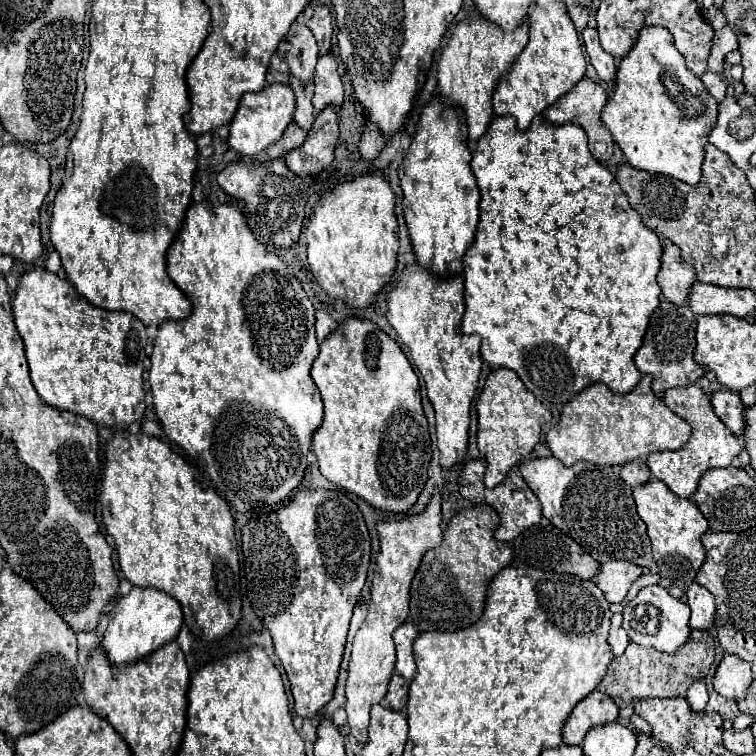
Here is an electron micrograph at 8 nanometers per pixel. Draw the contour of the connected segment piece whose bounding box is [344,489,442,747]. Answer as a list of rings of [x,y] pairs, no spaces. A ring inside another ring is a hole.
[[[432,491],[432,499],[426,509],[418,515],[402,515],[390,521],[378,521],[378,539],[380,553],[376,557],[374,579],[370,585],[370,607],[364,623],[354,635],[352,655],[348,661],[348,679],[346,679],[346,713],[352,735],[362,747],[368,741],[368,721],[370,707],[380,703],[388,691],[390,677],[394,673],[394,641],[392,633],[406,621],[408,601],[410,601],[410,583],[424,557],[432,547],[438,547],[442,541],[442,517],[440,517],[440,491]]]

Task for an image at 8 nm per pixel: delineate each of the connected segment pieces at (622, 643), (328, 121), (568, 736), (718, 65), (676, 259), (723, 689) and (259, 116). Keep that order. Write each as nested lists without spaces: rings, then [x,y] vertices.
[[[620,613],[612,615],[612,619],[610,619],[608,643],[610,643],[612,651],[614,651],[614,655],[624,653],[624,649],[626,649],[626,645],[628,645],[628,635],[626,635],[626,631],[622,629],[622,615],[620,615]]]
[[[328,105],[314,119],[312,129],[300,149],[292,149],[286,155],[286,165],[300,177],[314,177],[324,171],[334,159],[334,147],[338,141],[338,111]]]
[[[594,689],[568,715],[568,723],[564,723],[562,729],[562,741],[566,745],[582,745],[584,735],[590,727],[604,725],[616,719],[618,719],[618,705],[610,697]]]
[[[730,25],[714,31],[714,45],[710,51],[710,71],[724,71],[724,57],[734,49],[738,49],[738,39],[736,33],[730,29]]]
[[[664,239],[662,241],[664,251],[662,251],[662,265],[660,265],[660,273],[658,273],[658,285],[662,287],[662,295],[676,303],[676,305],[684,305],[688,301],[688,293],[692,283],[696,281],[696,273],[694,267],[688,265],[686,261],[682,261],[680,257],[680,249]]]
[[[724,653],[716,675],[714,675],[714,689],[726,699],[740,699],[746,695],[752,683],[752,669],[748,661]]]
[[[284,83],[266,85],[258,93],[244,93],[238,103],[238,113],[234,115],[234,119],[230,123],[228,145],[234,151],[238,151],[240,155],[254,157],[256,153],[260,153],[262,149],[266,149],[268,145],[272,145],[274,141],[278,141],[282,137],[288,123],[292,121],[294,107],[296,107],[296,101],[294,101],[292,87],[284,85]]]

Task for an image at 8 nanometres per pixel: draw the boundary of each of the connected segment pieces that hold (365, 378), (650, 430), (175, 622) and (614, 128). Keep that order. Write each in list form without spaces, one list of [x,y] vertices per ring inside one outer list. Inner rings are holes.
[[[348,317],[344,319],[322,343],[320,343],[320,355],[316,357],[316,361],[312,363],[312,379],[316,383],[316,387],[320,389],[320,395],[322,395],[322,401],[324,401],[324,419],[320,423],[320,427],[316,429],[316,433],[312,435],[312,451],[316,453],[318,457],[318,467],[320,467],[320,473],[334,481],[338,487],[350,491],[350,493],[356,493],[358,497],[362,497],[364,501],[368,501],[372,507],[376,509],[384,509],[384,511],[392,511],[392,513],[406,513],[418,499],[420,491],[424,489],[424,483],[428,479],[426,471],[428,471],[428,463],[430,463],[430,457],[432,457],[432,451],[430,451],[430,437],[428,437],[428,421],[426,421],[426,415],[422,411],[422,405],[420,405],[420,385],[418,385],[418,377],[410,365],[410,361],[406,359],[404,351],[400,349],[400,345],[388,337],[376,323],[372,323],[370,319],[358,319],[358,317]]]
[[[644,375],[640,383],[626,395],[612,393],[604,383],[592,383],[588,389],[580,391],[560,413],[560,423],[556,423],[548,435],[546,445],[552,449],[552,455],[564,465],[574,465],[576,461],[590,461],[594,465],[624,465],[634,459],[646,459],[654,451],[674,451],[686,445],[690,439],[690,427],[684,419],[672,413],[662,399],[658,399],[650,387],[652,377]]]
[[[132,587],[132,591],[128,595],[122,595],[110,611],[108,627],[102,637],[102,647],[106,649],[112,665],[128,665],[160,649],[164,643],[176,639],[182,623],[182,607],[174,597],[152,587]]]
[[[650,25],[638,31],[634,49],[622,57],[618,65],[618,73],[616,73],[614,93],[610,101],[604,105],[600,117],[604,125],[612,131],[616,145],[622,149],[622,153],[626,155],[632,167],[648,171],[648,173],[668,175],[688,185],[696,185],[702,175],[700,165],[702,165],[704,145],[708,143],[708,135],[716,125],[718,103],[706,91],[704,83],[688,71],[684,57],[678,53],[678,49],[674,49],[672,33],[664,27]]]

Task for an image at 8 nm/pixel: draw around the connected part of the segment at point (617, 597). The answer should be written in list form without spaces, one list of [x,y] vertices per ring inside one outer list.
[[[606,561],[594,577],[596,585],[606,595],[608,603],[622,603],[630,585],[640,577],[642,567],[628,561]]]

